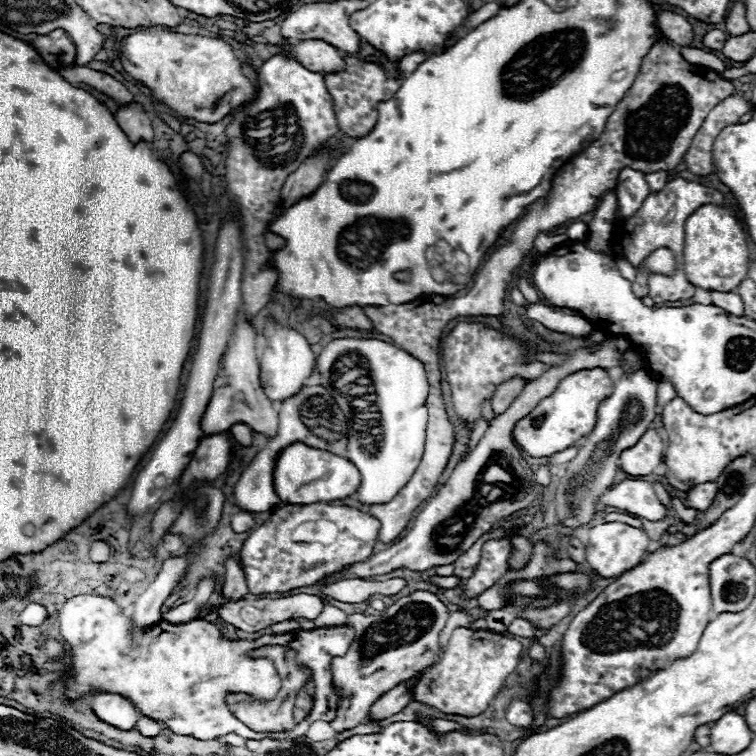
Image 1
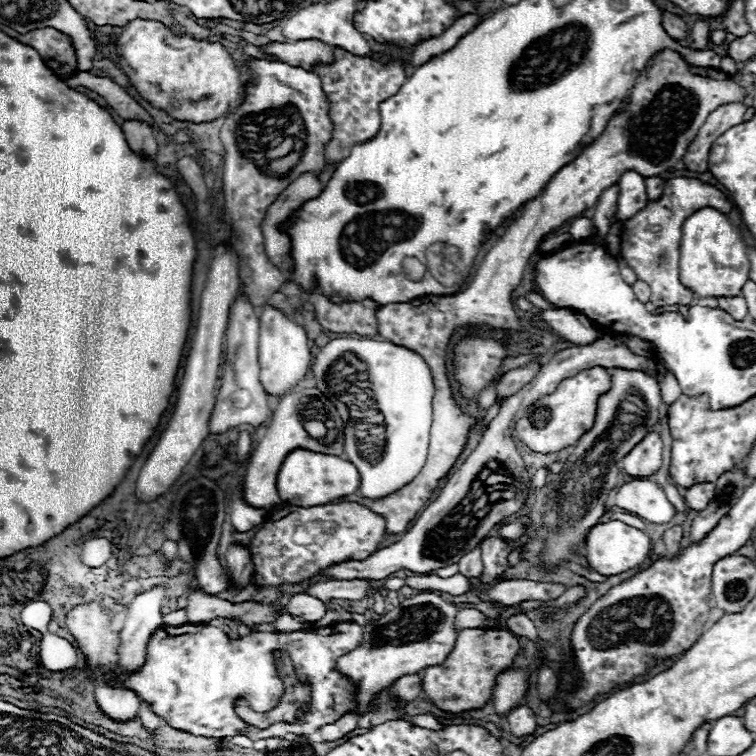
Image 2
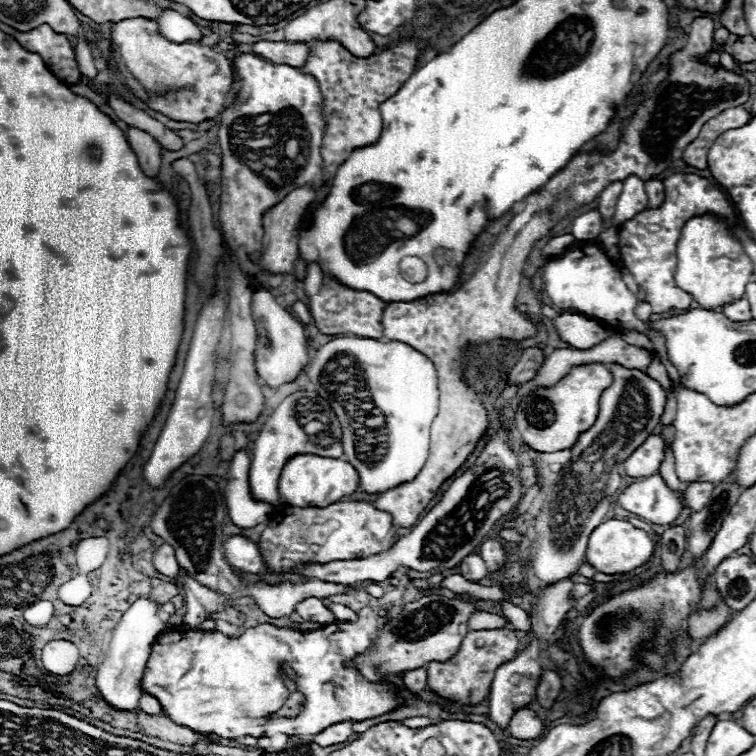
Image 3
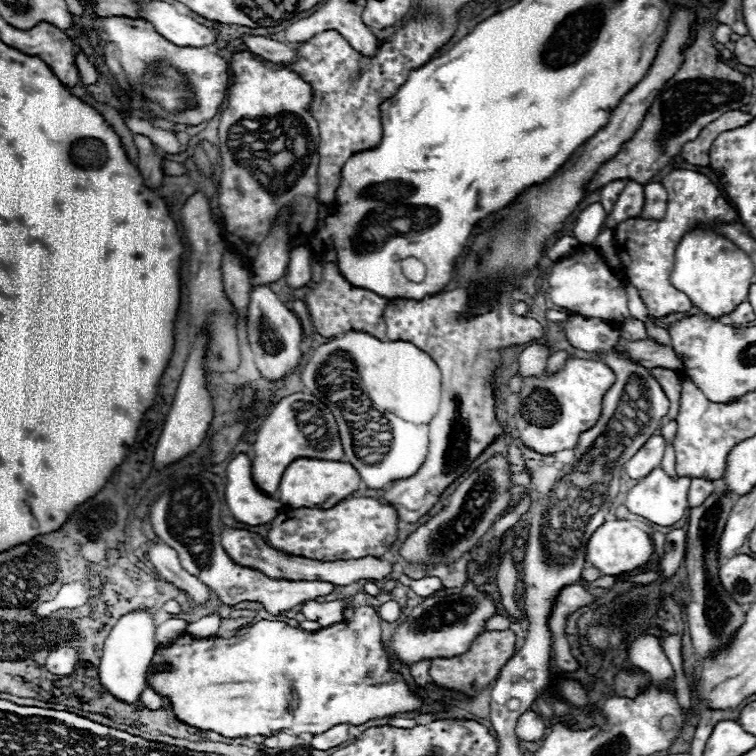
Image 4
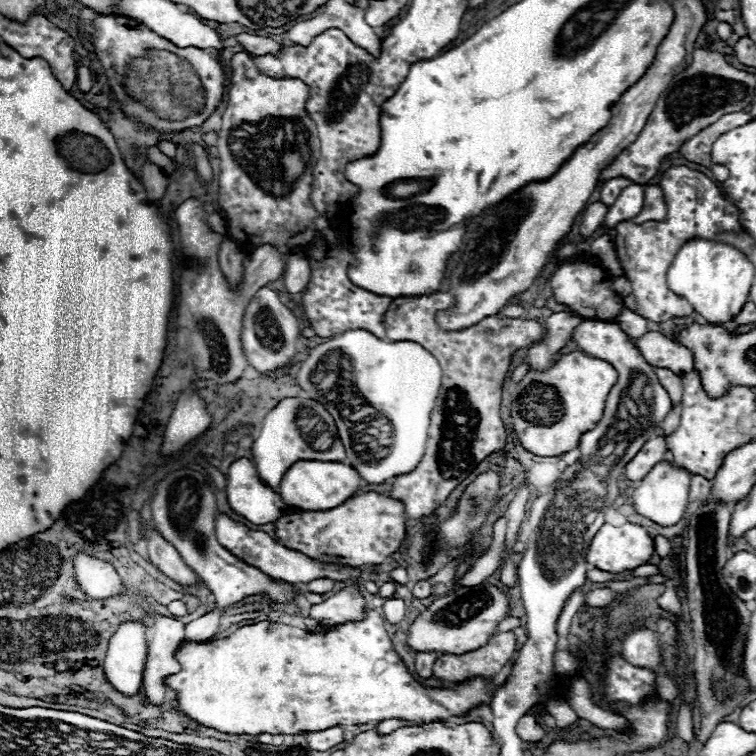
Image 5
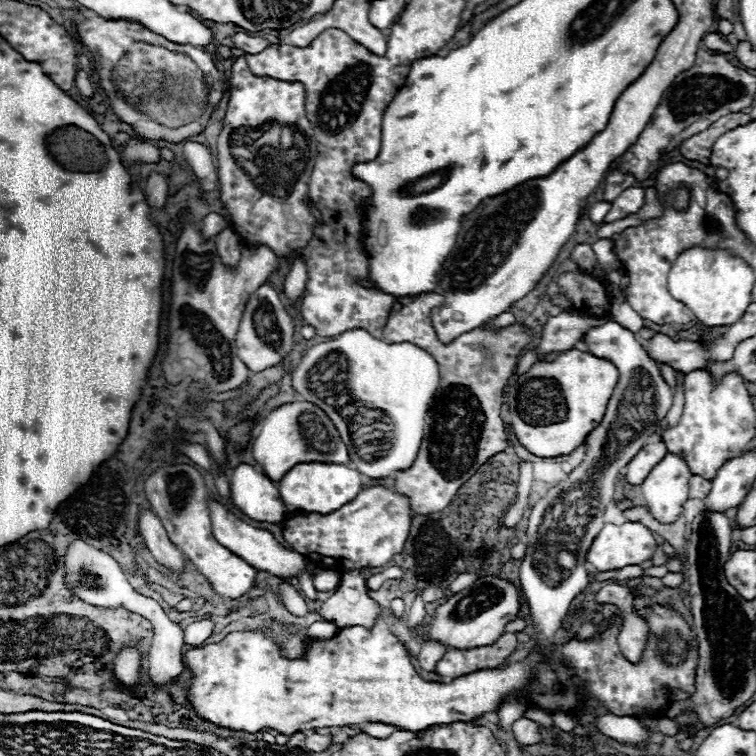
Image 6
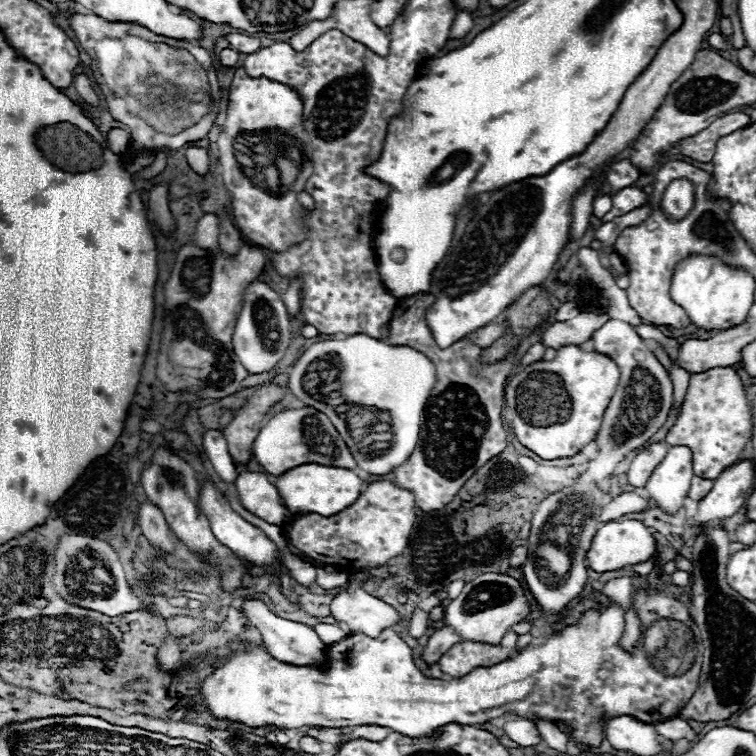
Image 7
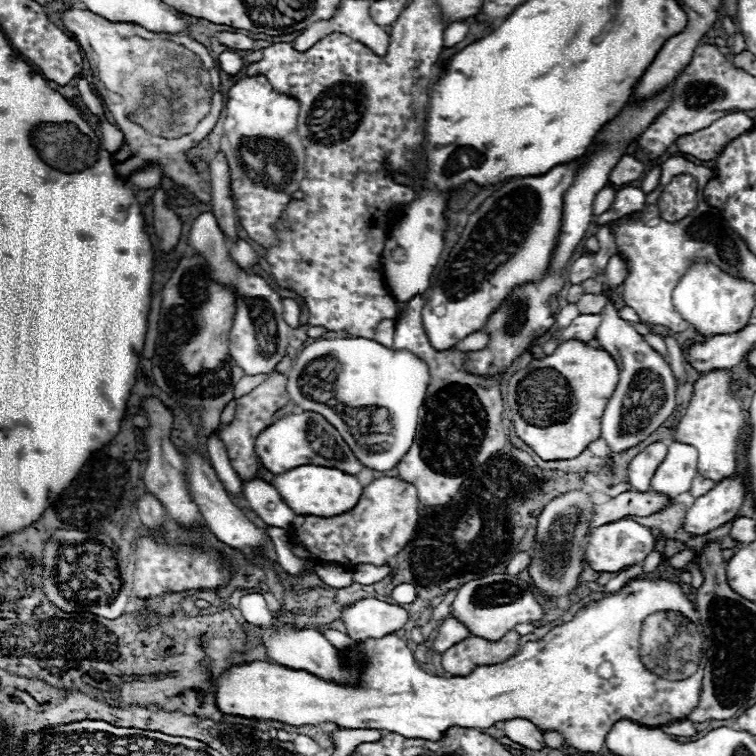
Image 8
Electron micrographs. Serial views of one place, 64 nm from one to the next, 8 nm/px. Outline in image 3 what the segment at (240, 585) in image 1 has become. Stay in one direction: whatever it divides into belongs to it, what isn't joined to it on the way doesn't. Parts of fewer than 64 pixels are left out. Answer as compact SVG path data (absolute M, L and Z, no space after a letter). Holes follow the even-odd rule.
M228 536L224 540L224 556L238 572L260 574L268 572L268 566L262 558L260 546L244 536Z

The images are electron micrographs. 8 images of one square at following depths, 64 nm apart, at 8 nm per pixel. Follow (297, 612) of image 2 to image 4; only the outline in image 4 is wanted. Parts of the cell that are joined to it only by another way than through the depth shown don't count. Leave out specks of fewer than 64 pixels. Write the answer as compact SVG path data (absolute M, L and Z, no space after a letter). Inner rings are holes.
M308 600L302 608L302 614L306 620L316 620L322 624L322 628L326 626L332 626L336 622L342 622L346 620L344 618L344 608L350 608L348 600L332 600L332 602L314 602L314 600Z

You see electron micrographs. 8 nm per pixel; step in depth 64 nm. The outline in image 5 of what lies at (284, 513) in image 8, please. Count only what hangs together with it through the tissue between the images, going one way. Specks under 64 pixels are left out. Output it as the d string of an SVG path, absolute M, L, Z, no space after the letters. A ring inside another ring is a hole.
M240 458L230 466L226 494L232 510L252 524L276 522L286 510L280 494L260 480L256 466L246 458Z

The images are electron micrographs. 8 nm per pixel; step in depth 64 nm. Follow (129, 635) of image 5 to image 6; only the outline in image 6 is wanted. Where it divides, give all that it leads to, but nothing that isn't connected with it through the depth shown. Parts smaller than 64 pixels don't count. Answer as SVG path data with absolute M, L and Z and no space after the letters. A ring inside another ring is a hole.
M128 648L118 654L114 660L114 674L118 682L124 686L134 686L138 684L138 668L140 668L140 654L134 648Z

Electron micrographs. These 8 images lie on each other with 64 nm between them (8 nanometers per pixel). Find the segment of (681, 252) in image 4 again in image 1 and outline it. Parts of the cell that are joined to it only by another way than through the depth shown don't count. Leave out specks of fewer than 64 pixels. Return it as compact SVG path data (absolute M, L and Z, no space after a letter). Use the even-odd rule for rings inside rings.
M704 204L684 224L684 274L686 280L702 290L734 292L750 266L746 234L728 208Z

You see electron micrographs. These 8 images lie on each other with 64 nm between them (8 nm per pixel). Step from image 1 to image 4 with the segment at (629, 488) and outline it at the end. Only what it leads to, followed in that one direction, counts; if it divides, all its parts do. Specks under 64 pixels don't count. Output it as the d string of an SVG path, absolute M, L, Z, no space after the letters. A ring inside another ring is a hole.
M654 468L628 492L624 504L630 512L658 526L672 526L684 516L688 486L688 476L670 478L662 468Z

